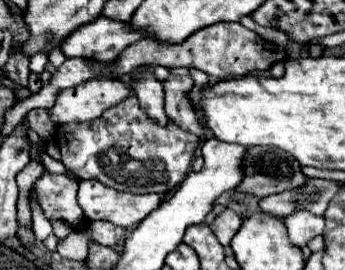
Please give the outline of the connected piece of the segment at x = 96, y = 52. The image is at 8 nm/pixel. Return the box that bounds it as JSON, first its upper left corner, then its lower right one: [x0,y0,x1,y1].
[61,16,145,64]

